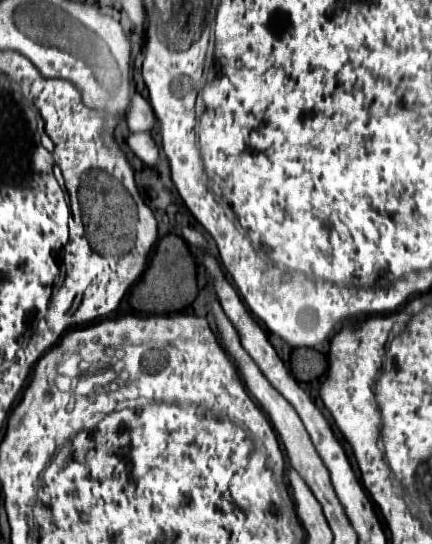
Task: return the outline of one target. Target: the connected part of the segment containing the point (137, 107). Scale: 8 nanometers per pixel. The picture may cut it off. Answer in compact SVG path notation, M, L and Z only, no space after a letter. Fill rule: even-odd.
M135 94L131 100L131 108L127 112L127 124L131 132L151 132L155 126L153 108L141 94Z

